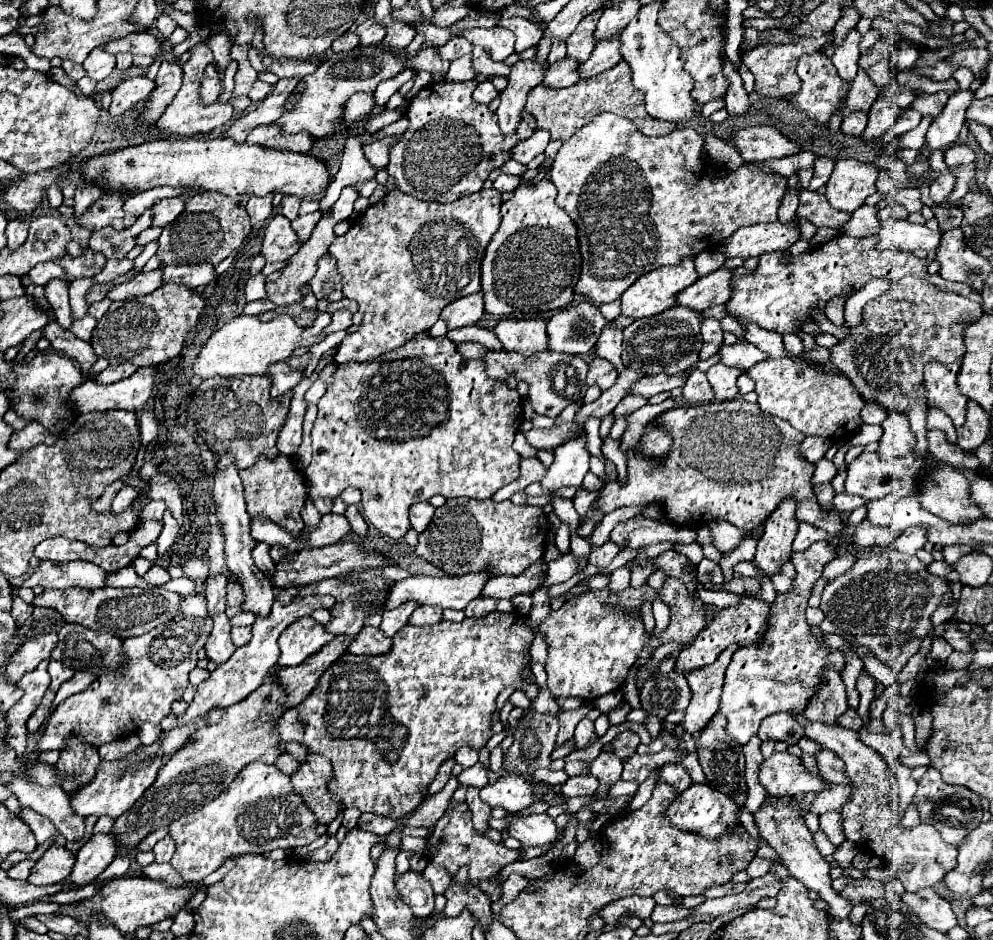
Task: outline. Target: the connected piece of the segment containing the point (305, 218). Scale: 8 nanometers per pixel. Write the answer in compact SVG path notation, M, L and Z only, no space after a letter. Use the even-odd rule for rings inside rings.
M314 211L314 213L302 215L302 217L298 217L298 219L294 219L294 221L292 221L292 229L296 231L296 235L300 237L300 241L302 241L302 243L304 243L304 241L308 241L308 237L310 237L312 229L316 227L316 223L320 221L320 217L322 217L322 213L320 213L320 211Z

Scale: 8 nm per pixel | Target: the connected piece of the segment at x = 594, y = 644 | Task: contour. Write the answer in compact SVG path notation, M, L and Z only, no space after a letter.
M648 585L638 589L628 587L622 593L610 593L608 589L596 593L588 591L566 601L560 609L550 611L550 615L538 625L538 633L542 633L548 643L546 673L552 695L594 701L600 695L620 689L644 647L646 631L638 617L628 617L616 609L610 609L610 605L638 611L642 601L652 601L654 595L656 591Z

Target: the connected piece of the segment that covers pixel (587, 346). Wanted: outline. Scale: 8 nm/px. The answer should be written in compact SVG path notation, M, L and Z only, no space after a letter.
M574 301L564 309L554 311L554 315L548 319L548 349L550 351L562 351L562 353L570 353L570 355L586 355L594 349L604 325L608 321L602 317L602 313L598 311L598 307L590 301Z

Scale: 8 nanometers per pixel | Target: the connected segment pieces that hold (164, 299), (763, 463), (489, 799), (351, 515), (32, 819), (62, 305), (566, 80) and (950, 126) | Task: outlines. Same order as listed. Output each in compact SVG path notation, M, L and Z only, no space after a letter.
M174 283L172 285L162 285L154 293L144 295L144 297L136 297L136 299L130 299L130 301L114 301L110 305L110 309L104 313L104 317L98 321L96 329L92 331L90 345L92 345L94 353L98 357L108 359L110 365L124 363L124 361L132 361L136 367L148 367L148 365L164 363L164 361L176 357L182 351L186 333L196 325L196 319L200 317L204 305L206 303L200 295L192 293L184 285L174 285Z
M736 397L732 401L722 403L704 403L694 407L676 407L664 411L660 417L654 419L656 425L668 435L672 435L672 449L662 457L662 461L654 461L648 455L640 455L638 451L629 451L628 481L620 485L613 462L606 461L605 471L610 477L602 494L594 501L588 511L588 517L582 519L578 533L588 537L592 529L598 525L606 513L624 507L624 505L648 505L648 503L664 503L664 515L672 525L680 527L700 527L714 519L724 519L740 529L752 529L756 521L764 521L784 499L792 499L796 503L796 517L800 521L808 521L830 535L838 535L844 531L842 519L836 509L824 513L814 497L810 477L814 473L814 465L804 461L798 455L798 445L804 439L802 433L796 433L792 425L784 419L770 417L756 403L746 403L744 399Z
M506 775L500 777L496 783L488 783L478 789L480 799L488 805L502 807L508 813L520 811L536 801L540 801L530 787L530 781L522 775Z
M350 505L350 507L346 509L346 519L348 519L350 527L352 527L352 533L354 533L358 539L364 539L366 533L368 533L368 525L366 525L366 521L362 519L362 515L360 515L360 511L358 511L356 505Z
M22 809L20 819L30 825L32 833L36 835L38 845L44 843L44 841L48 841L48 839L52 839L56 845L62 845L62 847L66 845L64 837L60 837L60 833L54 829L54 825L52 825L46 817L40 817L40 813L36 813L36 811L32 811L32 809Z
M52 279L44 285L44 291L48 303L56 313L56 321L60 321L64 329L70 329L72 319L70 319L70 305L68 305L68 285L60 279Z
M562 59L558 63L552 63L544 77L542 77L542 85L550 87L550 89L562 89L562 87L568 87L568 85L574 85L578 83L578 63L576 61L568 61L568 59Z
M962 89L948 99L944 111L936 117L936 121L932 121L932 125L926 133L926 143L928 143L930 151L944 149L956 141L956 137L962 129L962 123L966 121L964 113L972 105L972 101L974 101L972 89Z

